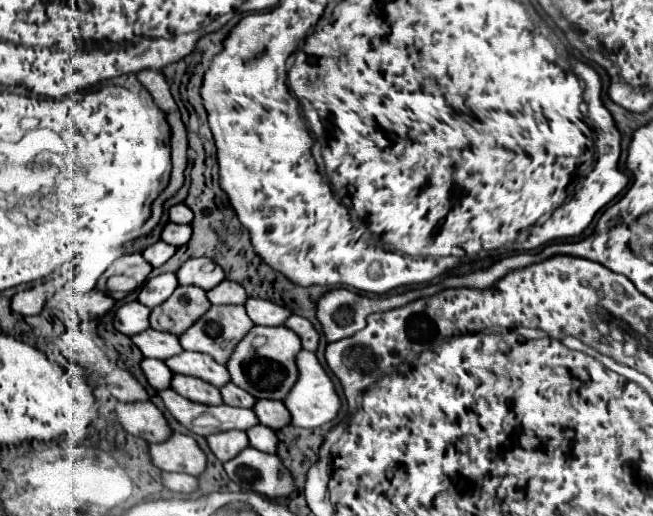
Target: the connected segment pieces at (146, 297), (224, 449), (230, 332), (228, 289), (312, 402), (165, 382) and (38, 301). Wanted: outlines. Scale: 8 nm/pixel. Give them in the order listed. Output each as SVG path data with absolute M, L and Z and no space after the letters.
M169 272L153 276L153 278L147 278L143 282L143 286L139 288L139 292L137 292L137 300L141 304L145 304L147 308L155 308L161 302L165 302L173 294L173 290L177 286L179 286L177 278L173 274L169 274Z
M239 430L209 434L209 436L205 436L205 440L207 440L209 450L217 456L219 462L231 460L235 454L239 454L243 448L249 446L247 434L245 432L239 432Z
M211 306L185 334L179 336L183 350L209 354L215 362L225 364L231 350L253 322L247 318L243 306Z
M223 280L215 288L207 290L207 300L211 304L243 304L247 300L247 292L237 282Z
M301 350L295 356L295 362L297 362L297 368L299 368L299 382L295 382L291 392L283 398L283 404L291 414L291 426L317 428L317 426L331 422L341 408L341 400L339 400L339 396L333 388L331 378L323 372L323 368L321 368L321 364L319 364L319 360L313 352Z
M143 358L143 362L139 362L147 382L151 388L165 390L171 384L171 370L161 362L161 360L153 360L153 358Z
M29 288L29 290L21 290L17 292L13 298L11 298L11 308L17 312L17 314L23 314L23 316L33 316L33 314L39 314L47 302L49 294L41 292L41 288Z

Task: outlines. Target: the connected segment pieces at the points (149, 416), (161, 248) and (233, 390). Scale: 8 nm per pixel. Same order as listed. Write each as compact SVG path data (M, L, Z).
M149 400L143 402L125 402L115 408L117 422L131 436L139 436L149 444L163 442L171 436L171 428L163 416L163 412Z
M155 242L151 246L147 246L141 254L145 258L145 262L149 262L151 266L161 266L163 262L167 262L167 258L171 258L171 254L175 254L175 246L167 246L165 242Z
M225 384L219 388L219 392L221 392L223 402L229 406L251 408L255 404L255 398L251 398L251 394L247 394L245 390L239 390L239 386L235 386L235 384Z

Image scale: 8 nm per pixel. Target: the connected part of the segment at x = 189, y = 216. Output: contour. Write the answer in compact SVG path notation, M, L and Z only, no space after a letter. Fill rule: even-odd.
M185 204L171 206L171 210L169 210L169 222L175 222L175 224L189 224L191 220L193 220L193 212L191 212Z

